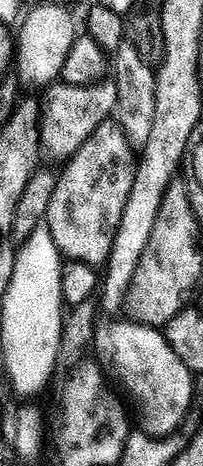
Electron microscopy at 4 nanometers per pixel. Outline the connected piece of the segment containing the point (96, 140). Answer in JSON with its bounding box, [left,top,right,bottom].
[45,123,136,267]

